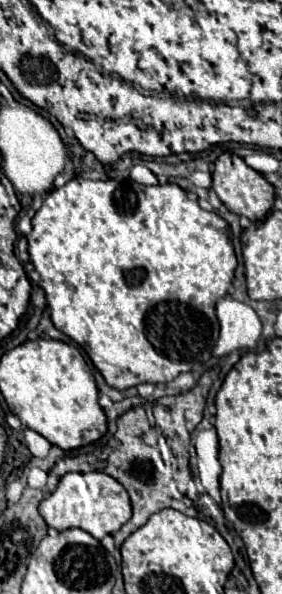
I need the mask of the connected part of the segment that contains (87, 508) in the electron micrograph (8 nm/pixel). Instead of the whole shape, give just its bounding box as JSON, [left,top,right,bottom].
[40,472,132,540]

